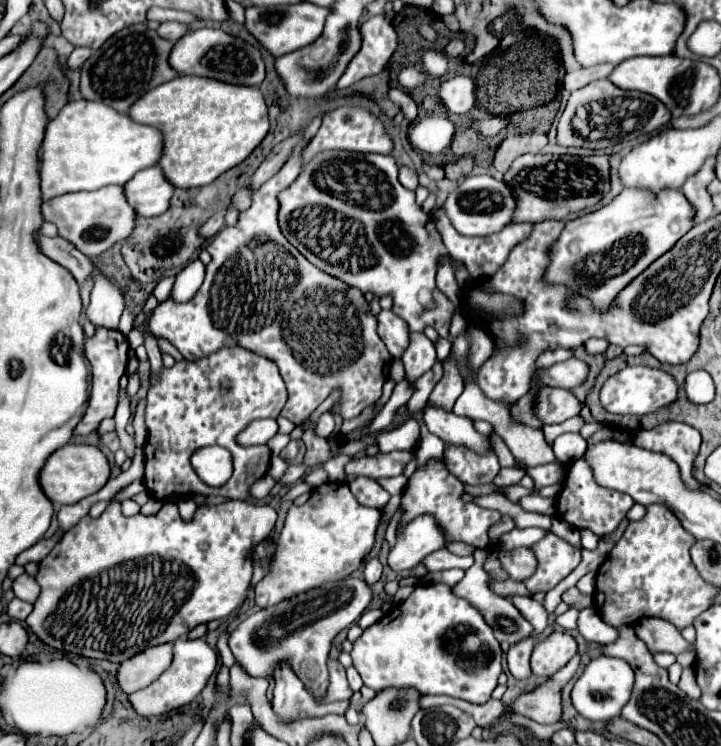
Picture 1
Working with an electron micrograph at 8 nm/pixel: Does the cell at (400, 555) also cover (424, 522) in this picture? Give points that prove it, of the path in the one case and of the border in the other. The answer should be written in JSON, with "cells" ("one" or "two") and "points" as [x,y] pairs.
{"cells":"one","points":[[419,540]]}

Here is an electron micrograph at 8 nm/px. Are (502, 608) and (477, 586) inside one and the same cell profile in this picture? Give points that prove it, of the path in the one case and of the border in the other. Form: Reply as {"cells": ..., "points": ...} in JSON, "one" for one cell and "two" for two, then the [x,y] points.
{"cells":"one","points":[[488,601]]}

